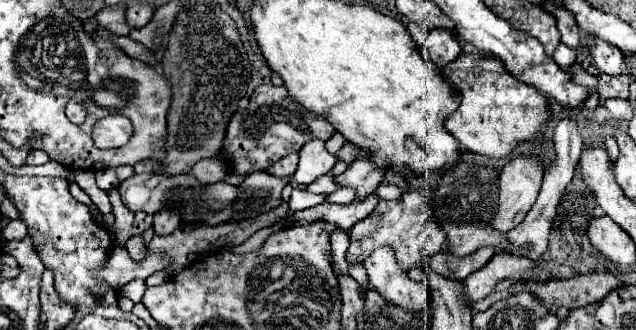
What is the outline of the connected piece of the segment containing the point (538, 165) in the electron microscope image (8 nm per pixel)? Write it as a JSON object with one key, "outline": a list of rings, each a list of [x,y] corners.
{"outline":[[[517,156],[503,166],[499,212],[491,222],[495,228],[507,232],[525,218],[539,196],[543,172],[543,162],[537,156]]]}

